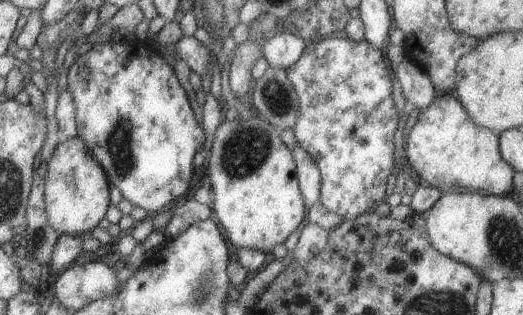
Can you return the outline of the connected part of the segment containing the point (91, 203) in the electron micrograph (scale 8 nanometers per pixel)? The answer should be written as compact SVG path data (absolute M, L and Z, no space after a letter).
M80 136L60 139L47 161L43 184L46 218L50 228L54 228L59 235L78 234L85 237L102 220L108 210L110 184L102 166L84 146Z

